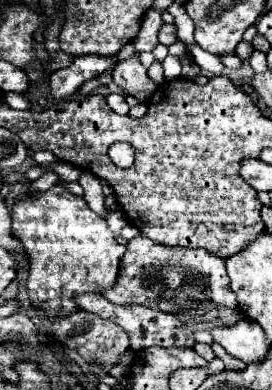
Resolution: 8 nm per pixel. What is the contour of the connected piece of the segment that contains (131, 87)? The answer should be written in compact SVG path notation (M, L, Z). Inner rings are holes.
M131 56L123 62L119 62L111 74L113 74L113 82L127 96L133 96L133 94L139 94L139 92L153 94L155 88L157 88L157 84L147 76L147 70L139 64L137 56Z

